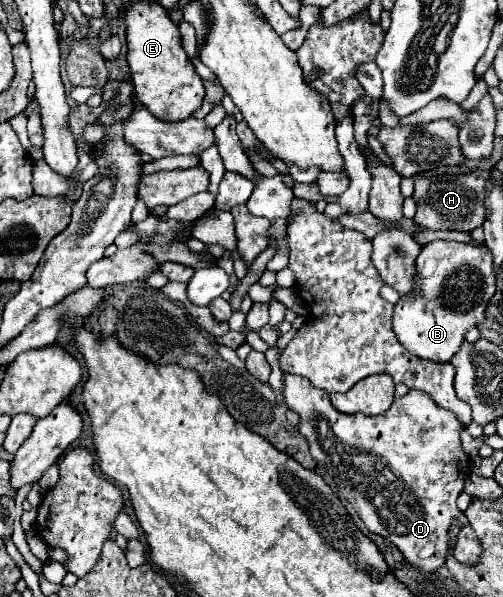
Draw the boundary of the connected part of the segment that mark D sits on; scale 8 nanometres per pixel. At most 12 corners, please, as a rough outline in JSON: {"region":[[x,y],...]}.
{"region":[[285,375],[311,457],[413,567],[483,547],[461,423],[411,389],[341,413]]}

